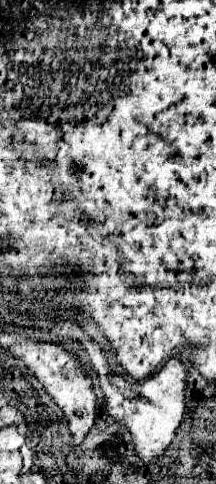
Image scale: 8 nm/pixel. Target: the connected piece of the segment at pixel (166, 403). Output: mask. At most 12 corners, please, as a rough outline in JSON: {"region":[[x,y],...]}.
{"region":[[180,357],[144,381],[100,377],[110,417],[152,461],[186,411]]}

